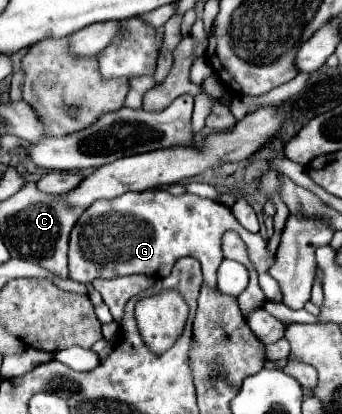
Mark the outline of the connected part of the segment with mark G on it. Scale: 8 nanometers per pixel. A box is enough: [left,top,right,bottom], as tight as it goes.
[70,190,274,286]

